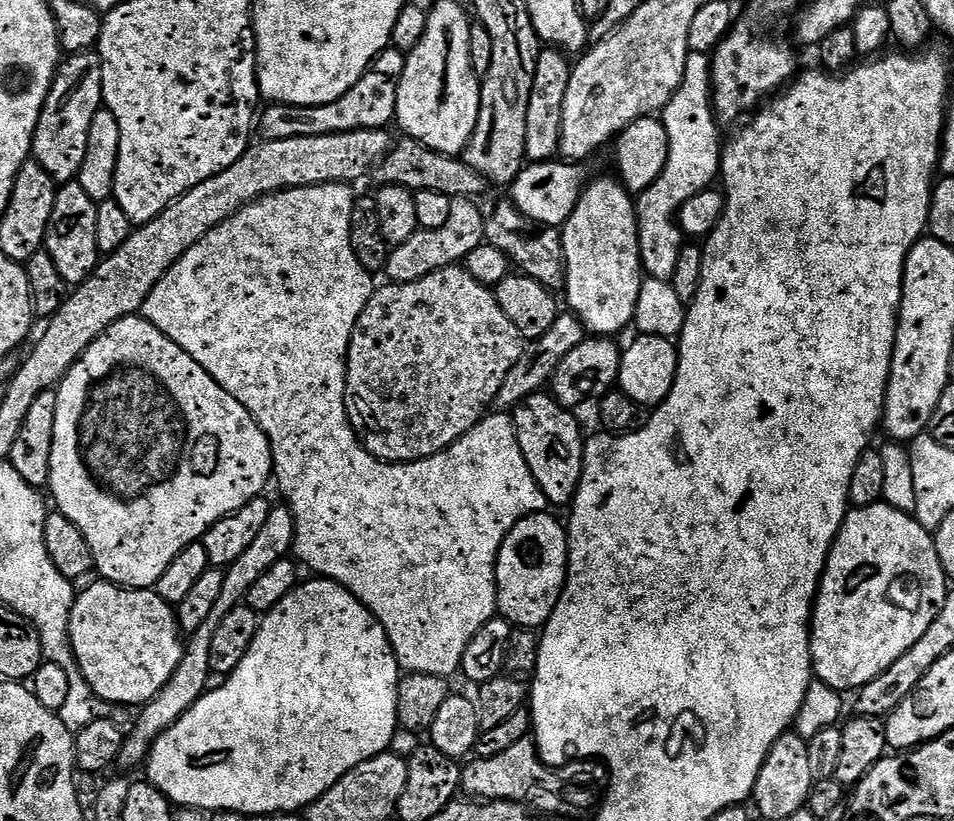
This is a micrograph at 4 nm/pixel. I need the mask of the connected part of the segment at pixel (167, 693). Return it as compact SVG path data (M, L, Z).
M273 506L266 522L262 525L262 531L258 533L258 538L254 538L246 554L242 554L242 558L238 558L238 562L234 562L224 572L222 595L218 597L218 603L214 606L214 611L210 613L210 618L206 618L205 624L187 637L184 657L178 670L174 670L168 685L150 703L139 709L140 717L137 718L132 733L129 731L124 737L124 745L118 761L119 767L136 768L139 764L141 767L147 761L153 742L166 730L170 730L170 726L174 726L174 722L178 722L182 714L191 710L199 702L200 697L209 691L208 676L213 675L210 666L210 642L214 639L214 630L218 630L218 622L222 622L222 618L226 618L230 610L234 610L239 604L247 601L250 586L254 586L254 582L258 582L258 578L262 578L262 574L266 574L266 570L274 566L274 562L285 559L292 552L295 533L294 518L290 509L287 506Z

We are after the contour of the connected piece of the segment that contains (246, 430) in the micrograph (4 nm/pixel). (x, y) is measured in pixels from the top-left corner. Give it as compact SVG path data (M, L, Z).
M137 314L127 316L114 326L110 326L99 336L97 340L85 350L84 356L74 362L74 366L64 375L64 380L55 389L56 394L56 417L54 418L54 450L50 454L50 478L48 479L48 488L52 496L56 499L55 507L78 530L82 530L82 538L90 542L90 550L94 554L96 563L95 571L101 572L103 579L109 584L118 584L122 588L151 588L155 589L158 578L166 574L166 566L186 550L186 546L203 541L206 533L217 524L222 518L232 516L242 506L246 506L252 500L261 495L260 492L267 486L268 480L273 479L272 471L272 451L270 442L266 434L258 426L258 422L182 346L170 342L158 326L154 326L149 320L144 319L143 315Z

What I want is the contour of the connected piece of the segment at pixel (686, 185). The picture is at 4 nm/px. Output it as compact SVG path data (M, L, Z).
M704 58L700 65L695 65L694 72L689 67L682 73L682 82L670 98L662 113L666 138L668 139L668 157L662 174L636 200L636 221L638 222L638 242L640 243L641 269L653 280L671 281L678 262L678 254L684 249L686 237L680 230L678 219L682 206L702 190L713 187L720 176L720 158L722 155L721 125L716 119L716 110L712 106L712 61Z

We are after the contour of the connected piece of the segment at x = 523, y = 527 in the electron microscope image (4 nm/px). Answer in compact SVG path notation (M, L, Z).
M545 510L523 516L502 542L496 559L496 606L499 615L520 630L543 629L550 614L554 614L554 606L558 606L558 598L568 581L568 534L565 525L561 521L559 524L550 513Z

